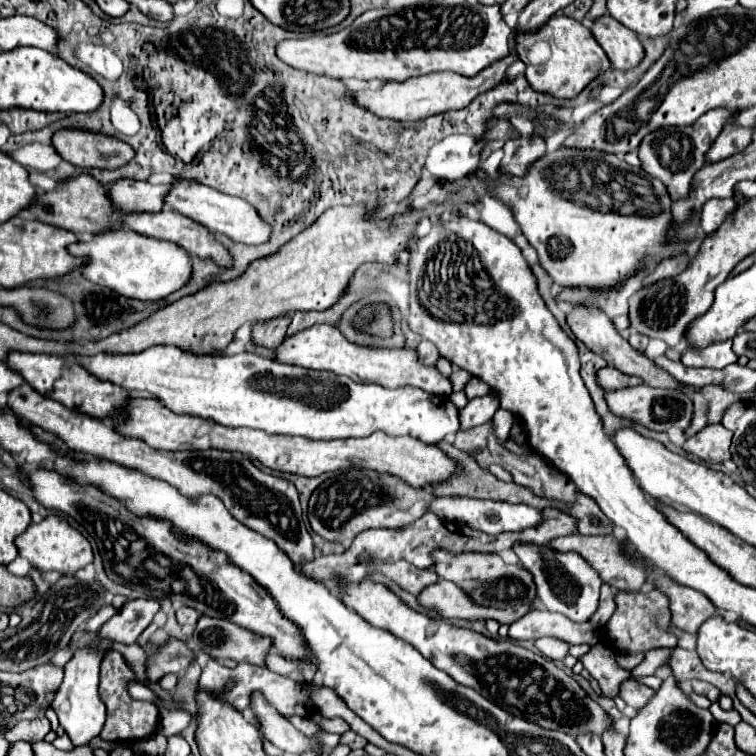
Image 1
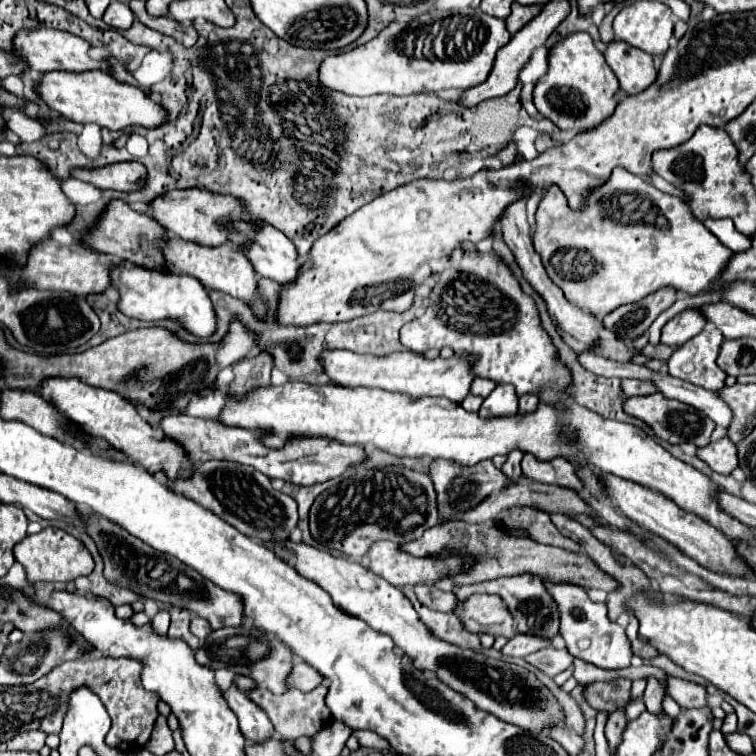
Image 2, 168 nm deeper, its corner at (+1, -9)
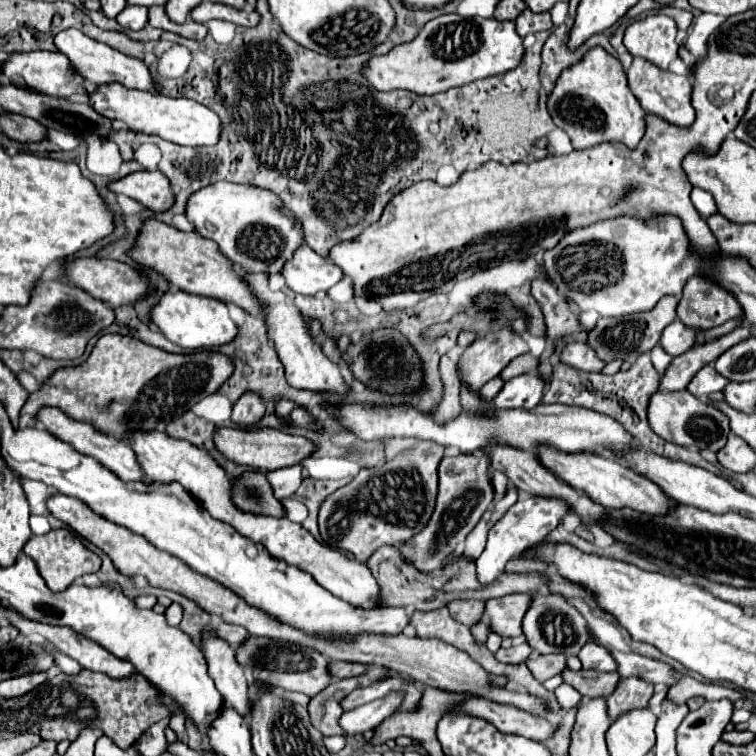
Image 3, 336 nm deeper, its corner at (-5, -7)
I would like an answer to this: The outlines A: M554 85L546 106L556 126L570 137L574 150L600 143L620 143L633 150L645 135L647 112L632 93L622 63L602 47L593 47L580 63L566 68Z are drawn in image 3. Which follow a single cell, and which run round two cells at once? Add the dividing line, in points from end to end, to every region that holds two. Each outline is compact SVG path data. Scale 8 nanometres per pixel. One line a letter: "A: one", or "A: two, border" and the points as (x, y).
A: one

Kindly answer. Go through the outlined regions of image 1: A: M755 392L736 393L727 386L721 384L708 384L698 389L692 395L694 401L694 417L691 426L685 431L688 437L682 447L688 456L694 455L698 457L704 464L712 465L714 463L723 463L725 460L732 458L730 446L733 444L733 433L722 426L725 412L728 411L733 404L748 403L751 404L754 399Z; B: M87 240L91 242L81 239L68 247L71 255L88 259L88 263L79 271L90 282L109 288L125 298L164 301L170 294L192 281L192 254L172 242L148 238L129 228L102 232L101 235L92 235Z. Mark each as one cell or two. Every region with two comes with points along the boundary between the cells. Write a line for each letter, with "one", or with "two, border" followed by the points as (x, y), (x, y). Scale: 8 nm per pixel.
A: two, border (721, 424), (709, 424), (688, 437)
B: one

